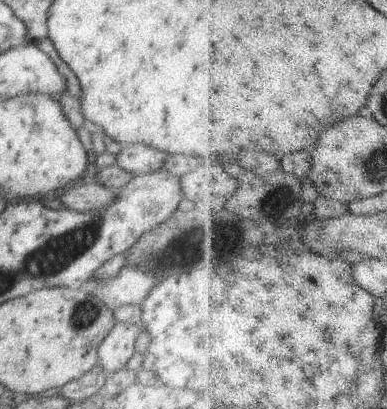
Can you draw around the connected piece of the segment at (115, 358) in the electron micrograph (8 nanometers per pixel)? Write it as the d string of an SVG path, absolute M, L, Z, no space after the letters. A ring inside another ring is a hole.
M116 322L99 346L98 363L106 374L112 374L122 367L134 353L135 341L143 329L135 323Z

